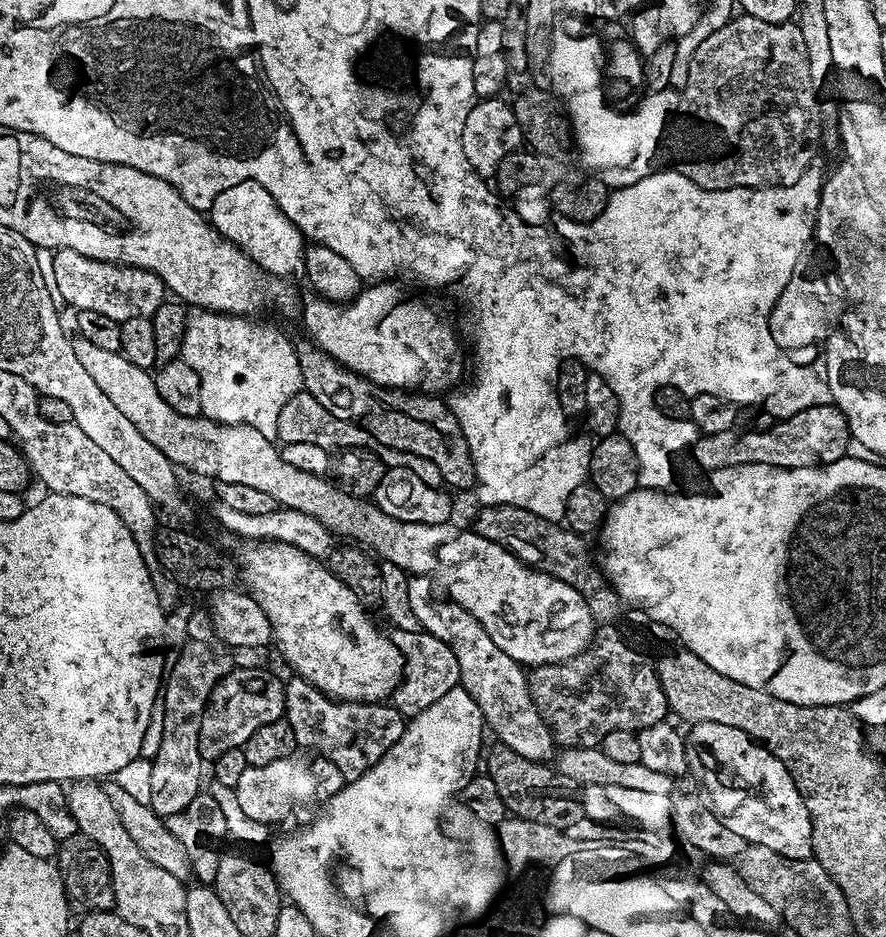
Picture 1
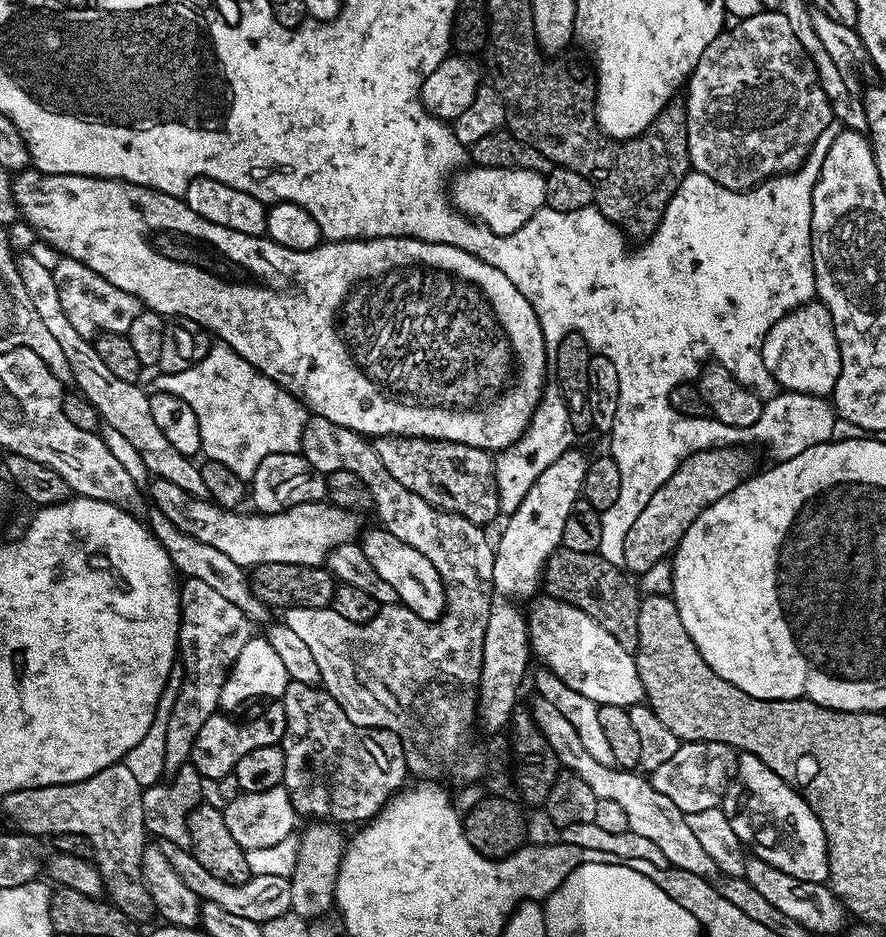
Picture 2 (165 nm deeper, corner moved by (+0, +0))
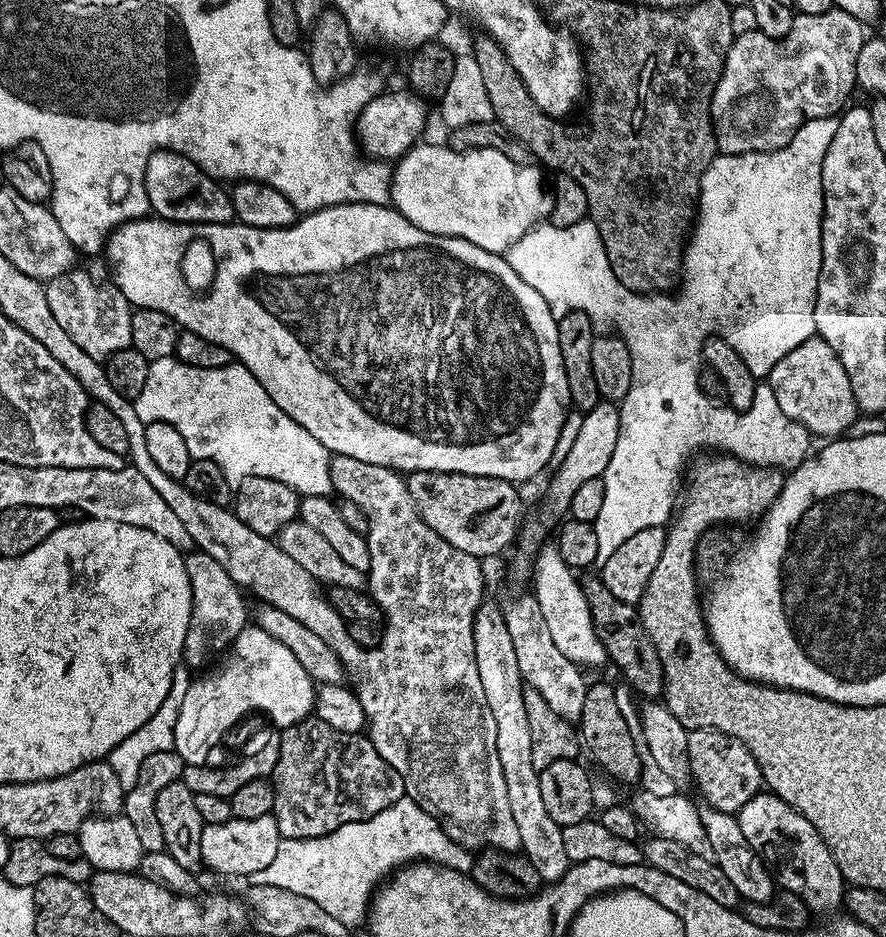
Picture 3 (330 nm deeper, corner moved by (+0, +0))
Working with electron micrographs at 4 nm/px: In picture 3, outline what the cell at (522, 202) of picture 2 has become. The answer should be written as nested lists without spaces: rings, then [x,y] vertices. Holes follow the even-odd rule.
[[[418,142],[405,156],[395,161],[390,181],[391,207],[401,212],[414,226],[430,234],[462,238],[466,242],[474,242],[474,246],[482,246],[482,250],[504,254],[511,244],[531,232],[551,213],[552,198],[546,184],[544,188],[539,167],[532,168],[531,163],[515,164],[506,158],[506,154],[489,148],[455,152],[443,143],[424,143]]]

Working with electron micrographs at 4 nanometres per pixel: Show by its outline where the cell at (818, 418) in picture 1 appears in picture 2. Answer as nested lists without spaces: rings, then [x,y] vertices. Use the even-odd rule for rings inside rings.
[[[729,446],[698,450],[686,457],[675,468],[674,474],[670,474],[670,478],[666,478],[666,482],[658,490],[654,490],[654,498],[650,498],[646,502],[646,510],[642,510],[642,514],[638,514],[638,519],[634,521],[634,526],[630,526],[630,534],[626,534],[623,567],[629,573],[635,574],[635,572],[650,571],[659,560],[667,561],[675,553],[686,530],[690,530],[694,518],[698,518],[698,514],[702,514],[702,510],[706,510],[706,506],[718,502],[718,498],[722,498],[730,490],[734,490],[739,486],[741,480],[748,479],[753,473],[752,456],[748,452],[751,451],[744,446]]]

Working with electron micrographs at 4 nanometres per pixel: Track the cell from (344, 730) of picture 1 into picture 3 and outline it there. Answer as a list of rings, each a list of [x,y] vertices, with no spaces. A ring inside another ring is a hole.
[[[309,718],[300,724],[291,724],[280,732],[280,753],[274,773],[276,793],[273,813],[281,837],[288,842],[303,842],[306,838],[329,836],[334,830],[345,828],[359,820],[369,820],[374,814],[405,799],[404,780],[378,754],[367,735],[334,730],[322,719]]]

